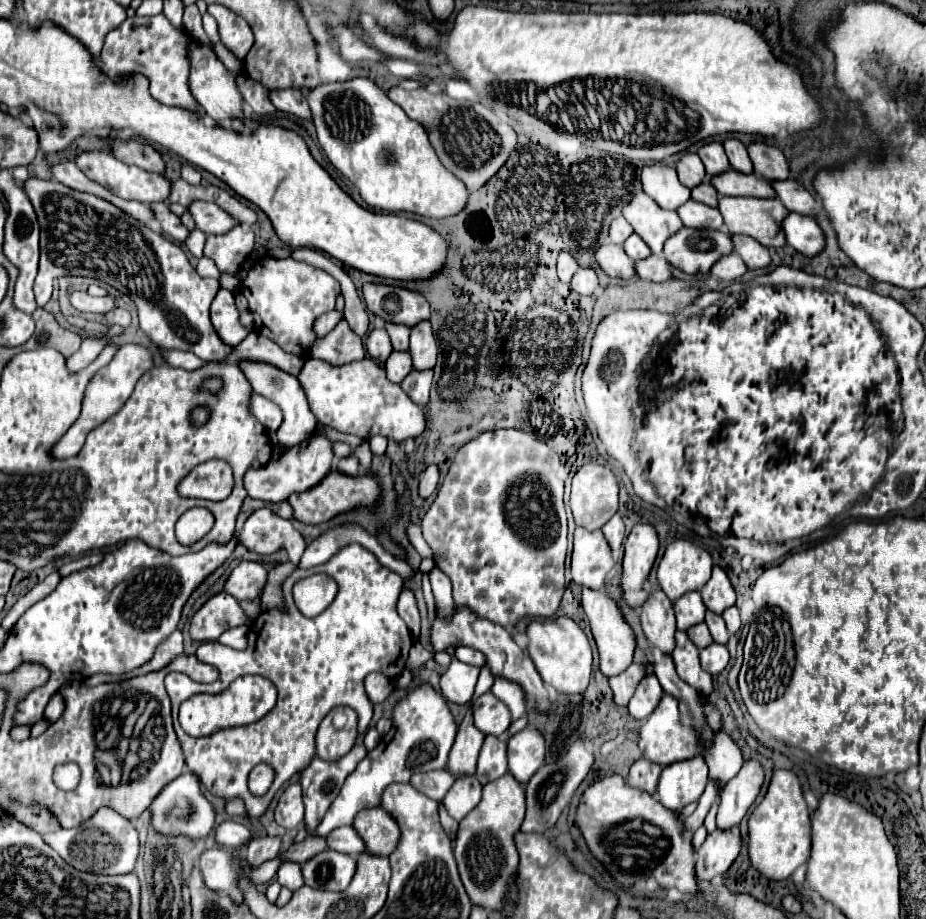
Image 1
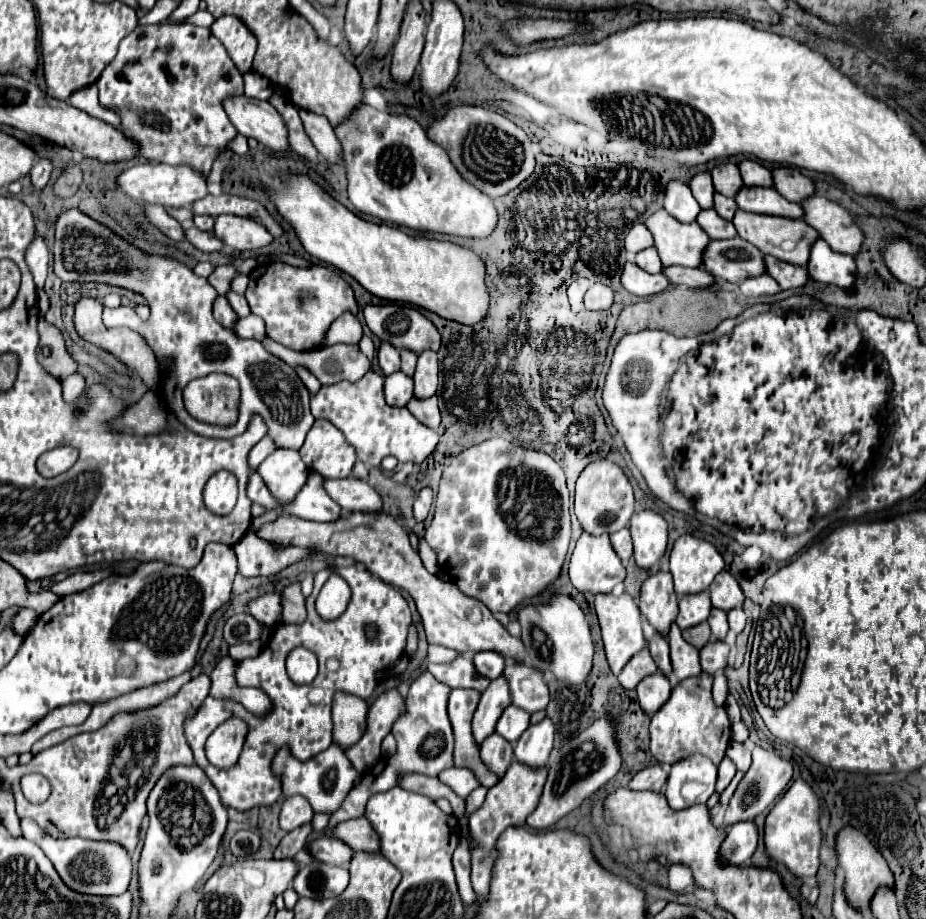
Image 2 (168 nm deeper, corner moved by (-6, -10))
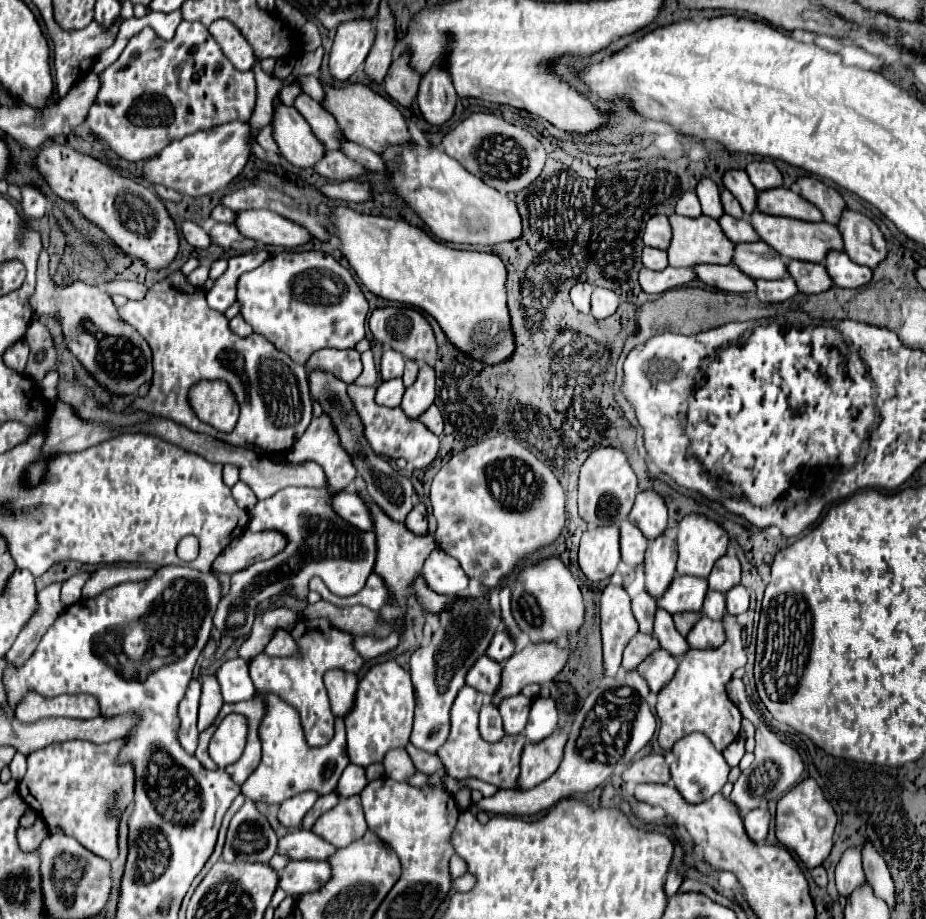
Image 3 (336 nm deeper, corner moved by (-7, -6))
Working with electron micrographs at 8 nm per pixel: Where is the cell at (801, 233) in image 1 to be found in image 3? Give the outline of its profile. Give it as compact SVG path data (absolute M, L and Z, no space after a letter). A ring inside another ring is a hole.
M829 252L825 268L831 272L831 278L841 288L861 288L873 278L873 270L861 264L855 264L845 252Z

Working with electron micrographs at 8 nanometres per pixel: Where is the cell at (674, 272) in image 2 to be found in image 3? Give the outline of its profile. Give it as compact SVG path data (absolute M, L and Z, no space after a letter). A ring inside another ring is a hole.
M701 264L695 266L697 278L713 288L719 288L723 292L733 294L745 294L755 292L755 280L741 272L737 266L715 266L715 264Z

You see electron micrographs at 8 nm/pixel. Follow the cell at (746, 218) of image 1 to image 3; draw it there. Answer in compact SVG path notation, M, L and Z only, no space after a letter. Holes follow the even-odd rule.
M753 212L751 224L763 242L767 242L783 258L789 258L789 260L803 260L803 262L821 264L829 250L839 250L839 252L843 250L843 238L841 238L839 228L833 224L827 224L827 222L813 224L813 222L801 222L795 218L779 218L779 216L763 214L763 212Z

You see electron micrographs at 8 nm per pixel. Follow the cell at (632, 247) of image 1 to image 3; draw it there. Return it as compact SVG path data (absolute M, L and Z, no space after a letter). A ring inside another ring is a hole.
M645 246L645 250L643 250L643 266L647 270L663 270L663 268L667 268L669 266L667 252L659 250L659 248Z

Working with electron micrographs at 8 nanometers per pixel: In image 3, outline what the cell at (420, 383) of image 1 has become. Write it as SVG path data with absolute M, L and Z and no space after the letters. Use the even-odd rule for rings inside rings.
M431 406L427 412L423 412L419 416L419 422L423 422L437 436L443 432L443 416L441 416L441 412L439 412L437 406Z

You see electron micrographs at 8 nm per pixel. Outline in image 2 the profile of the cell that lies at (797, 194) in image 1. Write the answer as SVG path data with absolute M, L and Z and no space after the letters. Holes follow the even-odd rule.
M808 196L806 200L802 200L802 210L802 220L810 224L820 234L820 238L828 242L832 250L850 256L860 250L862 232L854 224L852 214L848 210L820 196Z

